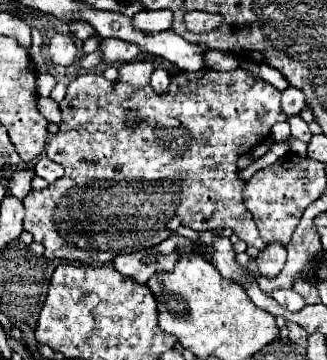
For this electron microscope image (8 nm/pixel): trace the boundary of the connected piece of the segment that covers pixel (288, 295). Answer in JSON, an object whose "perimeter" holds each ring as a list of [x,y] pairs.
{"perimeter":[[[273,290],[271,296],[289,312],[299,312],[305,306],[305,300],[293,290]]]}

